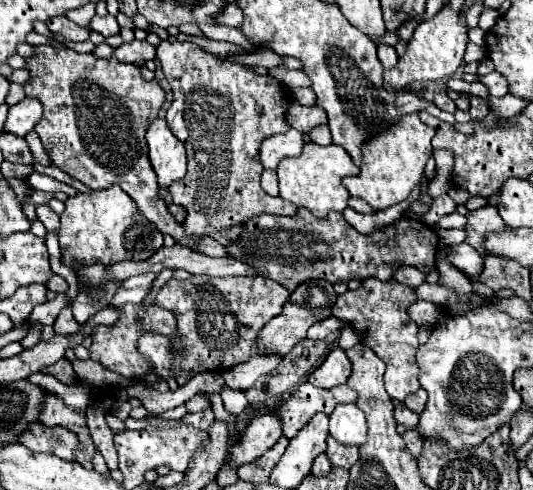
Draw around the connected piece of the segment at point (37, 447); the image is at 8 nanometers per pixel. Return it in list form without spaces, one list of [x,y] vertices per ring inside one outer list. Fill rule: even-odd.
[[[41,422],[29,424],[19,442],[33,452],[55,454],[69,462],[75,462],[75,450],[79,448],[79,436],[75,432],[69,432],[65,426],[49,428]]]

